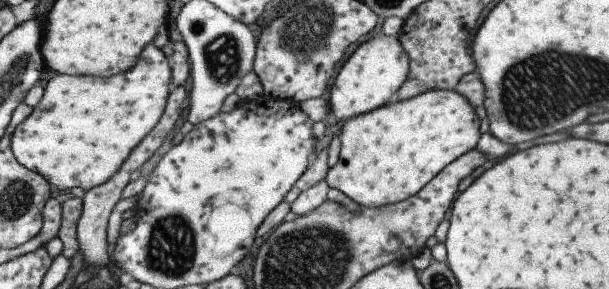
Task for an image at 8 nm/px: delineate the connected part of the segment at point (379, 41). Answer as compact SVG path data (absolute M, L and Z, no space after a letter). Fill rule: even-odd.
M382 33L369 38L369 40L360 44L341 66L335 82L333 82L329 90L329 112L333 114L336 121L341 120L343 122L352 116L362 115L370 110L386 105L391 102L389 98L399 90L399 87L407 78L407 71L408 58L397 36L385 36Z

